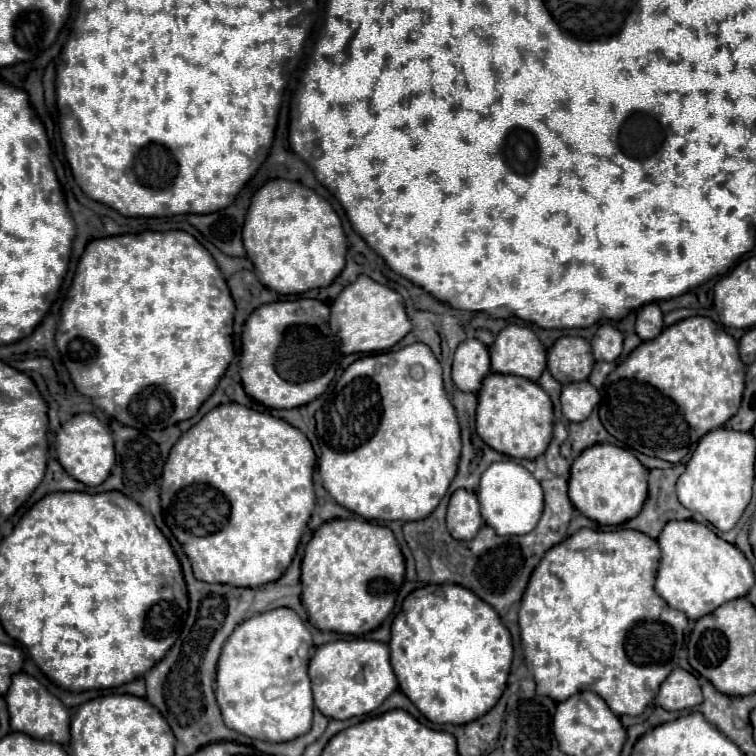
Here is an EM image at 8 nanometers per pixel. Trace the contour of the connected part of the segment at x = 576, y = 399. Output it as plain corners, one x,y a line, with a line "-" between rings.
589,382
567,384
563,386
563,392
561,392
563,416
569,422
583,422
589,418
589,414
599,404
599,400
601,400
599,390

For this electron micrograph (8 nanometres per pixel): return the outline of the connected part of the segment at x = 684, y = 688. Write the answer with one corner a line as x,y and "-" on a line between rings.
675,668
675,672
671,672
671,676
667,676
667,680
661,684
655,700
661,708
675,712
699,706
703,696
697,678
683,668

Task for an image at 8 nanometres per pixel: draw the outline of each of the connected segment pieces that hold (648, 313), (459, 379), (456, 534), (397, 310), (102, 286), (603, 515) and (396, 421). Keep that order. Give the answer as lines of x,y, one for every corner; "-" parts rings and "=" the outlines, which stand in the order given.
647,304
637,312
635,332
641,340
653,340
663,330
663,314
657,304
=
477,338
463,340
453,356
451,378
461,392
477,394
483,378
491,372
489,348
=
457,490
449,500
446,513
446,527
455,540
473,540
483,518
479,512
479,502
473,492
=
361,274
353,284
349,284
331,304
329,324
331,332
335,332
341,338
343,354
387,350
395,346
413,328
410,319
407,318
403,298
395,290
371,280
365,274
=
171,230
171,232
141,232
141,234
111,236
111,238
93,240
91,244
87,244
81,256
81,262
77,266
73,286
61,306
61,322
57,328
55,342
59,352
63,354
63,362
71,374
71,380
77,392
91,398
94,405
125,426
163,430
167,426
173,426
181,420
189,420
191,416
195,416
199,406
213,394
219,378
225,374
233,358
233,340
231,340
233,312
235,312
235,304
225,284
225,278
221,276
219,266
215,264
213,256
191,234
183,230
=
595,444
581,452
571,466
569,498
587,518
603,526
617,526
641,512
647,498
647,474
649,470
627,450
613,444
=
421,342
405,346
397,352
383,352
383,354
365,356
365,358
355,360
343,372
343,376
337,380
337,384
335,384
333,392
329,394
329,398
325,400
323,408
317,410
315,420
317,420
317,438
319,438
319,444
321,444
319,474
323,478
323,486
337,504
341,504
343,508
359,514
365,520
403,520
403,522
411,522
411,520
427,518
439,506
441,498
449,490
451,480
457,474
457,464
459,464
459,454
461,454
461,428
459,428
459,422
457,422
455,408
449,402
449,398
445,394
445,388
443,388
441,364
435,358
435,354
431,352
431,348
421,344

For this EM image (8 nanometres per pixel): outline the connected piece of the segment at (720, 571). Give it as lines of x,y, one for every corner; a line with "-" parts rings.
693,520
667,522
657,542
661,548
661,566
655,590
671,608
685,612
691,620
711,614
729,600
747,596
755,584
753,568
743,552
737,546
721,540
705,524

